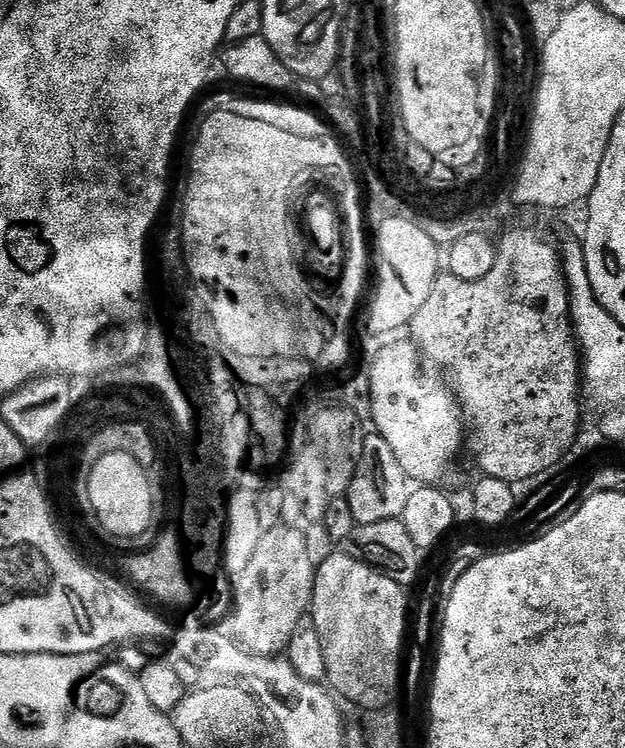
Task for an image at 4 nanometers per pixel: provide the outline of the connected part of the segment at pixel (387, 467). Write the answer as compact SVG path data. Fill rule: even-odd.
M369 435L364 442L364 455L356 467L356 476L346 493L350 514L354 514L357 524L401 519L412 506L412 480L413 473L409 472L394 446L390 446L390 442L382 435Z

